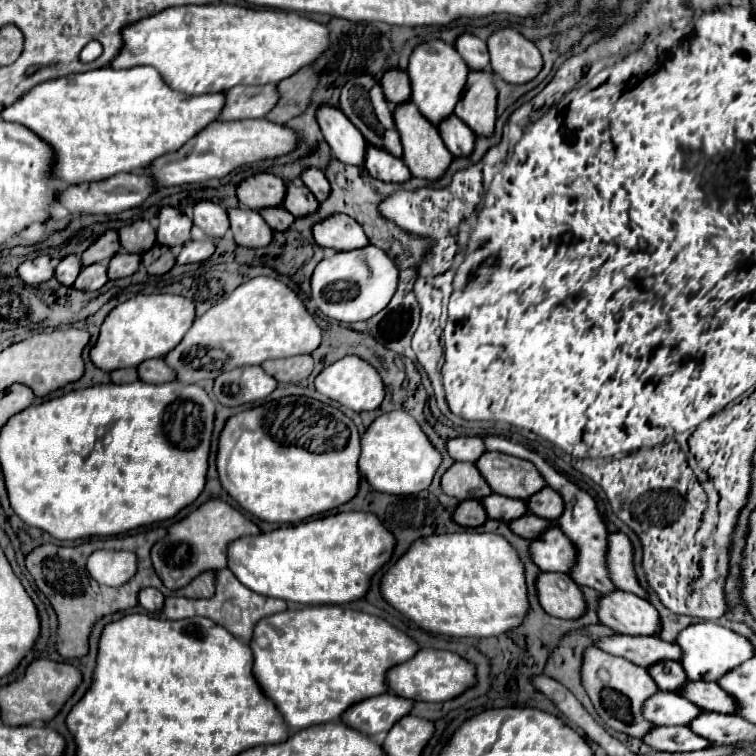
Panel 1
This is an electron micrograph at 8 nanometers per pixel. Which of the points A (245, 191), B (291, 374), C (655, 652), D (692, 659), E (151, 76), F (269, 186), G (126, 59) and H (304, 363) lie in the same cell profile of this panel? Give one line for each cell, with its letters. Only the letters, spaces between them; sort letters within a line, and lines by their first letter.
A F
B H
C
D
E
G

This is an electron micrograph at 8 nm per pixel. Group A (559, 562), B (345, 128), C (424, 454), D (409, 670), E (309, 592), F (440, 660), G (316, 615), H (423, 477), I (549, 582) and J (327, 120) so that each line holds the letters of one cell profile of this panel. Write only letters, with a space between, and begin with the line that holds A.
A
B J
C H
D F
E
G
I

